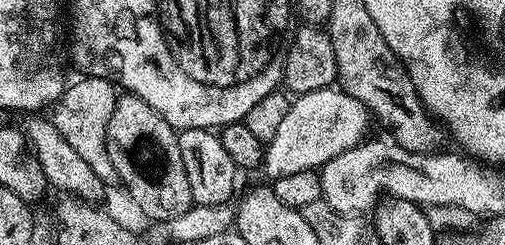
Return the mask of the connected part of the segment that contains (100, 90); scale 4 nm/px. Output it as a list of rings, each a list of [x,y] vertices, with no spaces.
[[[82,76],[71,88],[69,85],[63,91],[58,103],[52,108],[52,119],[56,130],[64,134],[64,139],[72,145],[72,150],[76,150],[76,154],[80,154],[80,158],[84,158],[84,162],[92,166],[94,173],[106,186],[119,183],[116,170],[112,166],[112,158],[108,158],[106,149],[108,118],[112,118],[118,98],[119,93],[110,81],[95,76]]]

